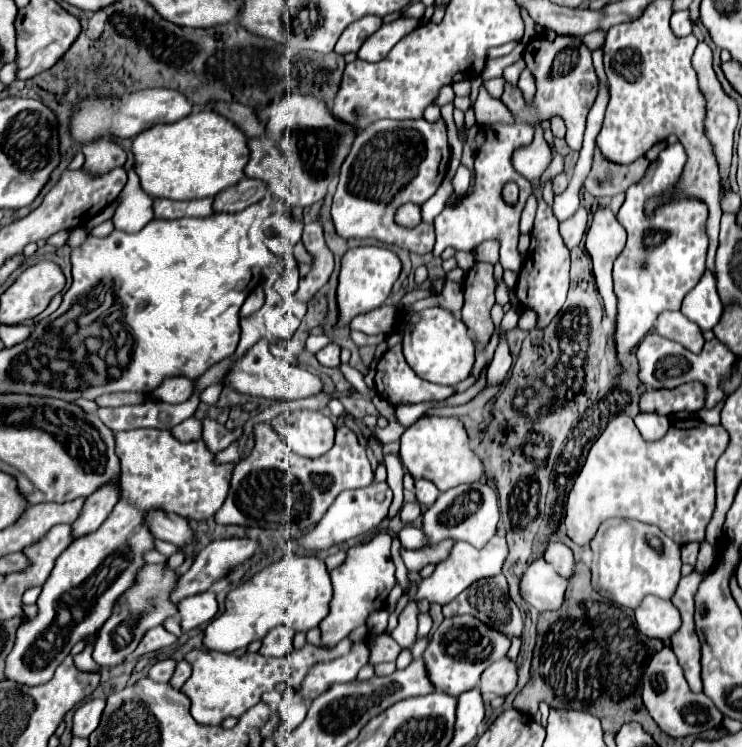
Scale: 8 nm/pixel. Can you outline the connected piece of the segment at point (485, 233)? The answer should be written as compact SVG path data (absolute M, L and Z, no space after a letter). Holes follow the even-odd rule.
M542 36L542 38L534 38L526 46L524 62L530 68L534 82L536 82L534 100L528 104L518 86L504 82L504 94L500 96L500 100L512 112L514 122L510 126L508 124L490 126L496 142L482 144L480 152L476 154L476 162L474 162L476 182L474 182L472 192L462 197L460 206L448 206L442 210L442 214L438 214L434 218L434 228L436 228L436 246L432 250L434 256L440 256L446 248L474 250L484 240L498 238L502 266L510 266L510 270L520 270L522 258L516 250L518 236L520 236L518 222L520 222L520 212L530 196L530 182L514 170L514 166L512 166L514 150L530 144L534 138L534 126L542 124L554 116L560 116L566 124L566 144L574 152L580 152L580 148L582 148L586 116L588 116L588 110L592 108L596 92L598 92L598 76L594 72L588 46L582 42L582 38L562 36L562 38L548 40L546 36ZM508 182L516 182L520 188L520 196L514 206L510 206L502 200L502 186Z

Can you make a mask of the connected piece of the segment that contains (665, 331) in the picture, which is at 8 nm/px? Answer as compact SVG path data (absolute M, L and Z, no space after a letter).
M662 312L656 320L656 328L654 328L660 336L682 344L684 348L688 348L690 352L700 352L704 346L704 338L700 328L690 322L688 318L684 318L682 312Z

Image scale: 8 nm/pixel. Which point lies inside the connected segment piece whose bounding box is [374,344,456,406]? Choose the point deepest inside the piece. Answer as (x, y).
(395, 381)

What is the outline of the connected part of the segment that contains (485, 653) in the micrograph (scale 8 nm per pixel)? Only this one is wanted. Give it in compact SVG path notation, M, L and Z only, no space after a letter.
M454 616L444 618L444 622L434 632L428 648L422 654L424 664L428 666L428 678L432 678L432 686L450 696L460 696L466 690L472 690L480 682L480 674L496 660L504 658L510 648L510 640L478 622L472 616Z

